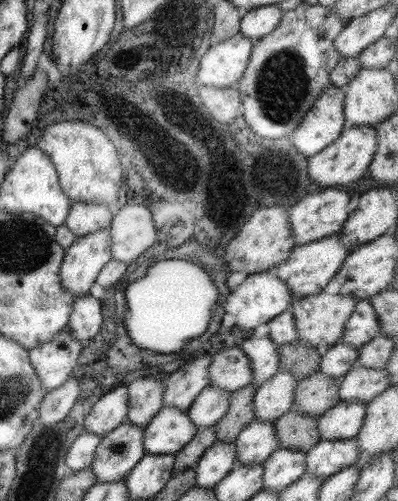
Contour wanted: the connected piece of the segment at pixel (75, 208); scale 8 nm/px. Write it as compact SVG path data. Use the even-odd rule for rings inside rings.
M71 203L64 225L80 239L107 228L111 221L110 209L103 204Z

